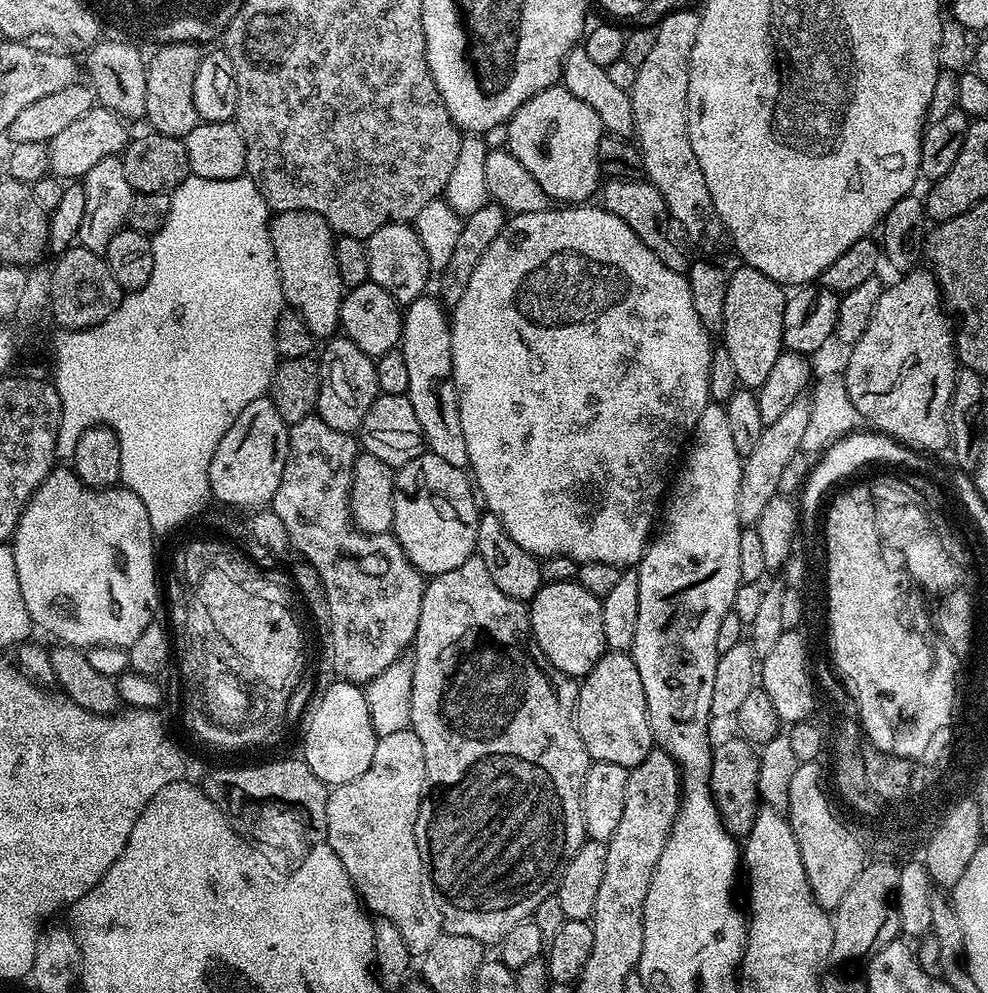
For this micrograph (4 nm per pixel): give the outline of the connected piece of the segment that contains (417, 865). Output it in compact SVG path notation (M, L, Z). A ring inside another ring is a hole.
M407 727L379 737L370 770L366 770L366 774L358 774L354 782L335 785L329 791L326 802L326 843L332 847L334 854L338 854L342 866L346 866L346 874L355 882L356 892L365 909L373 917L394 922L394 926L398 926L398 934L402 934L402 942L406 942L416 958L423 957L424 952L434 946L434 938L442 935L436 909L436 891L424 868L414 834L418 810L429 788L422 742L418 742L418 734Z

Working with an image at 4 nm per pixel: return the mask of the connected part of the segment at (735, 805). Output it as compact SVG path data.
M732 734L729 740L717 743L712 750L710 766L710 790L716 803L724 829L731 836L747 838L754 826L754 818L759 814L762 801L758 790L758 762L760 753L749 740Z

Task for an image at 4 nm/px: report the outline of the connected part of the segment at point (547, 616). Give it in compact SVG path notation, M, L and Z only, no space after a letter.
M575 580L541 583L538 594L530 602L528 617L532 623L532 639L542 654L564 676L583 678L605 654L602 634L601 597L590 594Z

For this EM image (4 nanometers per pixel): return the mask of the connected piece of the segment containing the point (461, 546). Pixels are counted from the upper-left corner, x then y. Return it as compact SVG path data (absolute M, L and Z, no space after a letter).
M426 450L396 472L391 535L402 546L406 558L410 558L410 562L425 577L446 574L446 570L462 566L462 562L466 562L476 552L476 531L481 518L481 513L476 512L476 504L478 508L478 496L469 473L465 469L450 466L450 462L442 462L442 458Z

